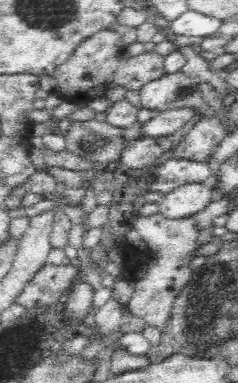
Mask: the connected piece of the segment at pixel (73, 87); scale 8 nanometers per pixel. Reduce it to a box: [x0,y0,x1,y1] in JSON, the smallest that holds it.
[53,29,164,104]

